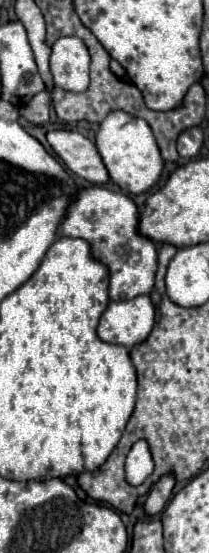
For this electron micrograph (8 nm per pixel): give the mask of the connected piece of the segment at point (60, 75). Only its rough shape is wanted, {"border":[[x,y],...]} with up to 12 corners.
{"border":[[78,37],[52,45],[56,87],[72,93],[90,83],[88,49]]}

